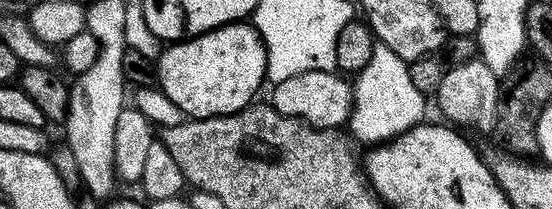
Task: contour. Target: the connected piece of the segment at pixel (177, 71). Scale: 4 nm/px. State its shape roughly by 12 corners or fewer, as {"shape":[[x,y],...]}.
{"shape":[[250,23],[164,47],[157,84],[187,118],[239,112],[265,84]]}

